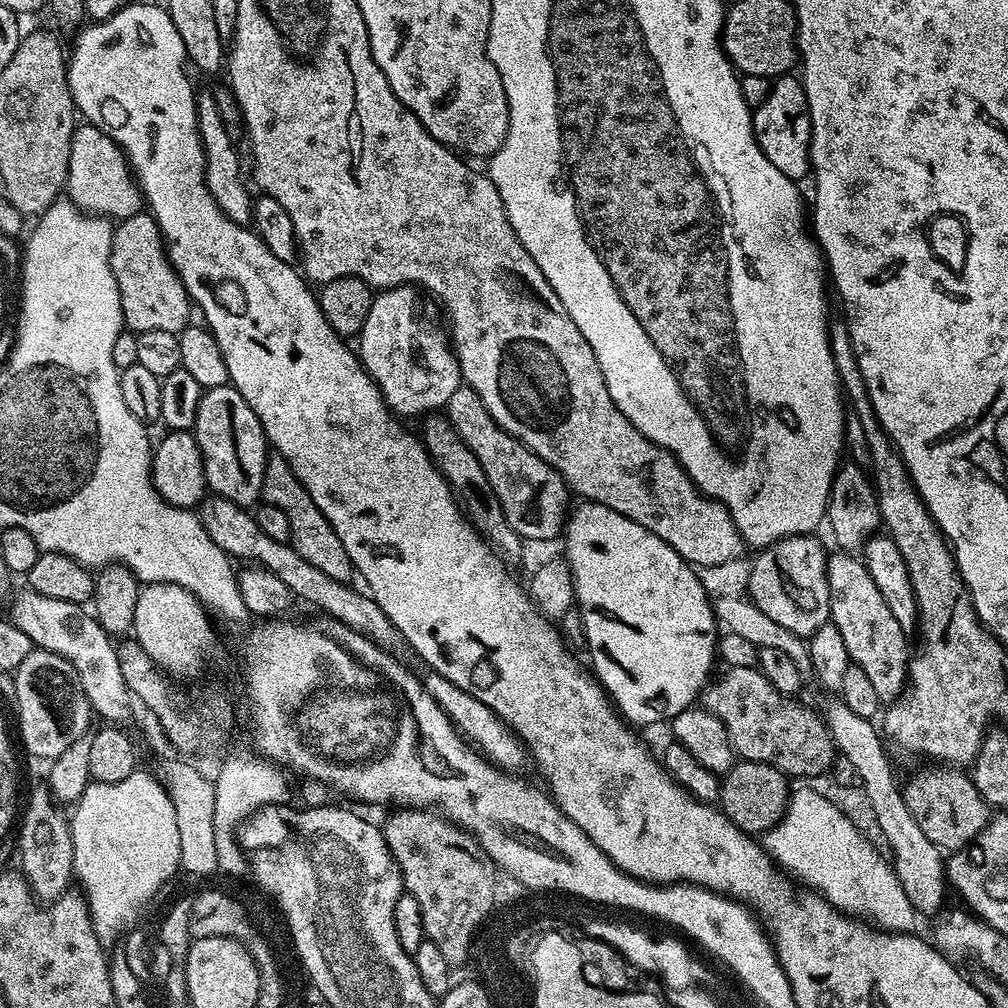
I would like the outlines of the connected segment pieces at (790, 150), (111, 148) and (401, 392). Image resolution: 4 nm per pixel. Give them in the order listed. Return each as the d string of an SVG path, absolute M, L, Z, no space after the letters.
M795 75L777 76L771 81L766 98L752 113L752 125L758 146L786 178L793 182L809 179L812 172L812 123L804 85Z
M87 122L77 123L76 129L72 132L66 196L81 212L111 218L116 222L130 218L135 212L141 211L142 197L140 195L140 186L134 179L134 172L129 165L128 157L124 155L124 151L120 149L119 144L112 141L103 130L97 128L94 124Z
M412 286L383 289L373 299L370 314L366 314L366 322L358 337L360 343L358 355L361 364L372 375L373 382L380 387L380 393L384 395L388 407L400 418L405 418L404 416L420 418L433 410L443 409L448 403L450 394L454 394L454 390L462 386L460 364L456 361L456 354L449 337L443 331L440 333L420 313L420 300L416 295L418 295L417 289Z

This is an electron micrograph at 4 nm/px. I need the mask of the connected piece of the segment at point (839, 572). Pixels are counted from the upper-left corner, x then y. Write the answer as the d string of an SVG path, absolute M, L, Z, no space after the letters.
M841 550L834 552L827 557L831 623L838 626L838 634L846 642L849 661L866 670L875 692L881 698L896 698L908 683L910 651L904 637L906 630L890 614L890 606L878 594L878 586L874 586L874 578L870 578L863 559Z

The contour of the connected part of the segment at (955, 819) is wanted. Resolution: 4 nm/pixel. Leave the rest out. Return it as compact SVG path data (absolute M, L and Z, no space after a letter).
M928 766L921 772L916 772L908 780L908 785L903 785L902 795L910 814L914 814L914 822L922 826L922 834L930 838L940 849L964 848L968 843L975 841L979 837L983 828L988 825L990 819L990 805L978 794L974 786L971 775L967 771L956 766Z

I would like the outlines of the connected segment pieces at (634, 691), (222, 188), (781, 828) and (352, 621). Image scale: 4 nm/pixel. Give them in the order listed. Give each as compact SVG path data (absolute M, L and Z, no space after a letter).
M580 502L580 505L571 509L562 533L564 540L563 559L568 569L572 572L572 581L576 591L575 607L580 608L580 620L584 623L584 640L588 643L588 656L592 659L591 671L601 688L608 693L613 704L616 705L621 716L628 721L629 725L636 724L660 724L671 721L673 716L682 714L682 710L693 707L701 699L702 693L710 683L713 675L712 663L717 663L718 621L714 615L714 604L708 600L708 592L704 589L702 581L696 577L697 569L687 560L675 552L658 534L646 530L638 522L618 514L618 510L610 510L605 504L595 502Z
M201 91L197 95L196 121L200 131L200 143L204 145L204 181L210 194L235 224L251 225L254 196L253 193L248 193L247 186L240 181L240 156L232 145L231 134L228 133L230 124L220 113L220 105L211 91Z
M815 787L791 793L784 819L763 833L762 843L785 873L823 896L833 908L853 918L870 918L875 927L885 932L909 931L908 916L915 917L917 911L906 898L895 867L880 857L881 849L867 840L851 817L816 792Z
M215 494L205 495L204 499L200 501L198 505L198 515L200 517L200 521L202 522L202 526L206 530L206 534L210 534L210 538L215 542L216 545L223 550L223 552L227 552L229 557L237 558L244 560L242 562L255 562L259 567L265 568L266 571L274 573L278 578L282 578L282 582L286 582L286 586L289 590L292 591L293 597L297 601L305 600L308 604L314 604L321 613L324 613L327 616L331 616L333 620L341 620L347 628L353 628L355 632L361 632L364 636L367 636L369 640L373 640L376 644L380 645L381 648L396 654L399 653L399 648L403 649L405 647L404 636L400 633L400 631L394 626L394 622L390 622L390 618L386 618L386 614L382 611L379 606L377 606L375 600L372 599L371 595L363 594L364 596L359 596L358 593L352 589L352 586L348 584L343 584L342 582L338 582L334 578L326 578L326 574L322 574L320 570L315 569L314 566L310 566L310 562L306 562L306 558L302 558L302 554L298 554L295 550L293 550L291 543L279 544L278 542L274 542L274 538L269 538L268 535L262 534L258 530L258 526L256 525L255 515L247 507L241 506L239 504L235 504L234 502L230 502L226 498L222 498L221 496Z

